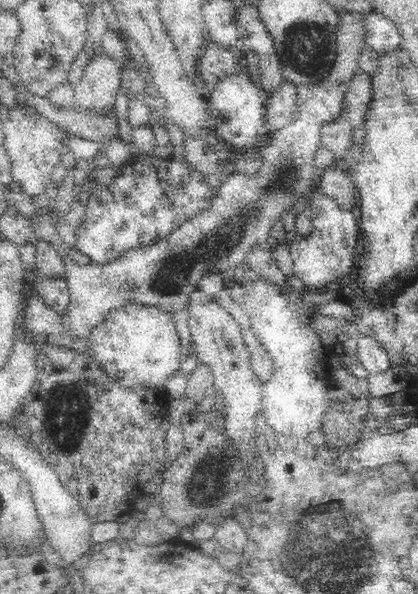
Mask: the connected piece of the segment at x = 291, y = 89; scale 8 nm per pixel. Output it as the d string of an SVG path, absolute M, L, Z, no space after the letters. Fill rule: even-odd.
M284 82L268 95L265 110L264 133L269 135L288 126L296 112L297 85Z

